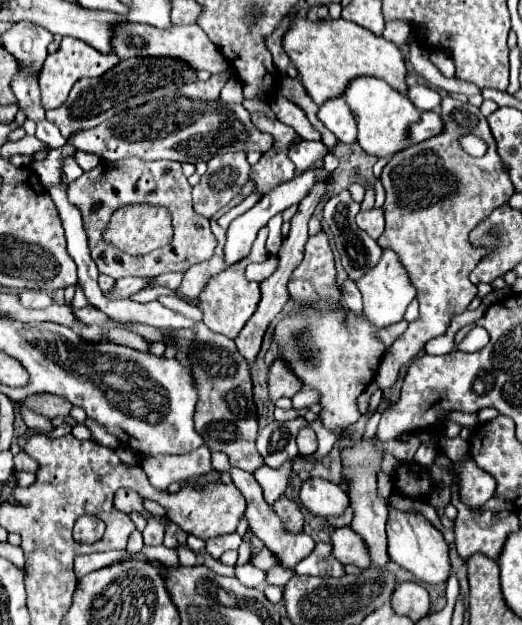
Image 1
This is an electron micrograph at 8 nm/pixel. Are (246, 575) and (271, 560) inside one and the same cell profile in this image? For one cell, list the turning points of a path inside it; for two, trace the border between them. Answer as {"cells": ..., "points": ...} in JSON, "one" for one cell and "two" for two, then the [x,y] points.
{"cells":"two","points":[[250,562],[251,565],[254,565],[255,567],[258,567],[259,569],[262,569],[265,572]]}

